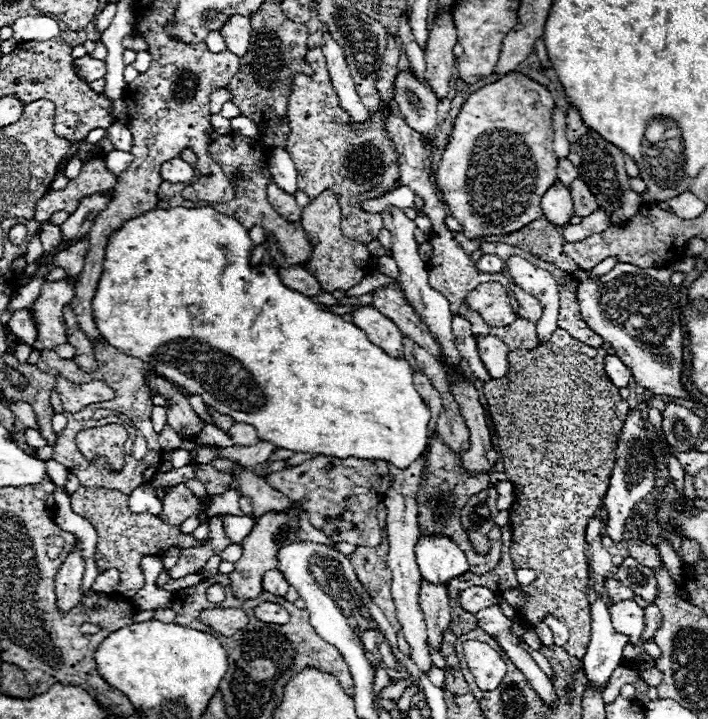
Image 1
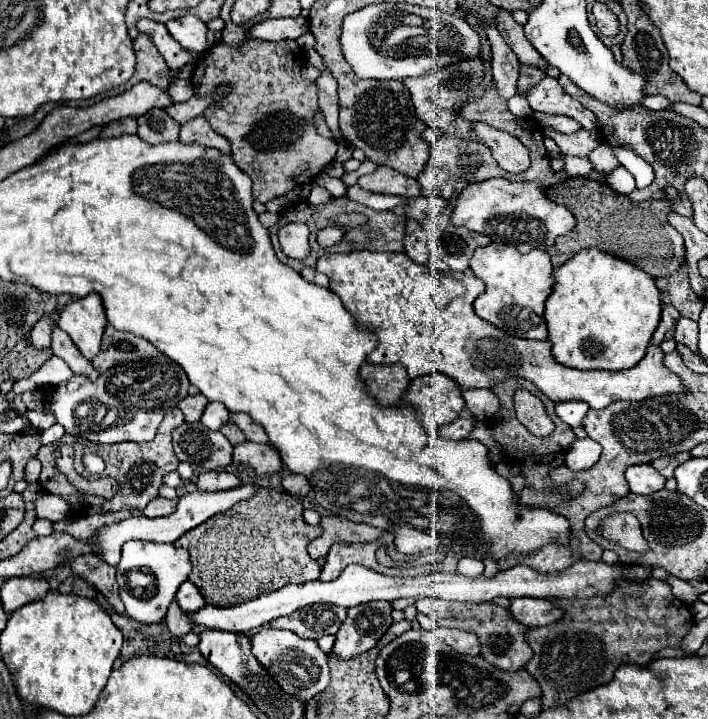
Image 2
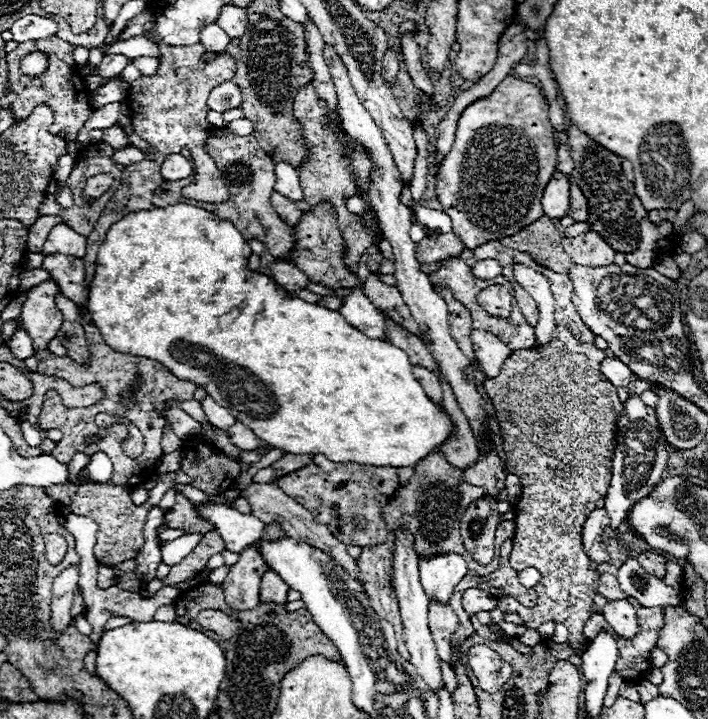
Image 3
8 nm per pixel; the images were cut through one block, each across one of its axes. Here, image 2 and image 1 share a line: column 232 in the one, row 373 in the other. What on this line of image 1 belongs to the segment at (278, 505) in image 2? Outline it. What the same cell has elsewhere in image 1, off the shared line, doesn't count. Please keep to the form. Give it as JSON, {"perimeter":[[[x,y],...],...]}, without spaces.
{"perimeter":[[[558,328],[554,332],[554,336],[546,342],[546,344],[540,344],[532,350],[512,350],[510,356],[508,356],[508,372],[506,376],[498,378],[498,380],[490,380],[484,384],[484,396],[488,400],[488,410],[490,410],[490,416],[492,416],[492,424],[494,424],[494,432],[496,432],[496,446],[500,448],[500,454],[502,454],[502,460],[504,460],[504,472],[506,472],[506,478],[514,484],[514,490],[516,490],[516,500],[514,504],[510,506],[510,528],[512,528],[512,548],[510,548],[510,554],[512,554],[512,562],[514,562],[514,568],[532,568],[536,572],[536,580],[530,584],[530,586],[524,586],[522,590],[526,590],[530,594],[530,598],[522,598],[520,592],[516,590],[506,590],[502,594],[502,598],[518,610],[520,618],[526,622],[526,626],[538,626],[548,614],[558,618],[560,622],[564,622],[570,630],[570,640],[566,644],[566,650],[570,652],[570,656],[574,658],[582,658],[586,648],[588,648],[588,642],[590,642],[590,626],[592,626],[592,616],[590,616],[590,602],[588,602],[588,592],[590,592],[590,578],[588,578],[588,558],[586,558],[586,552],[584,552],[584,532],[586,532],[586,524],[590,518],[594,518],[598,506],[602,506],[602,500],[604,500],[604,494],[608,490],[608,480],[610,480],[610,472],[614,468],[614,460],[616,460],[616,442],[618,442],[618,432],[626,420],[626,414],[628,414],[628,402],[618,394],[618,388],[608,380],[608,376],[604,374],[604,358],[606,358],[606,350],[604,348],[592,348],[592,346],[586,346],[578,340],[574,340],[566,330]]]}

